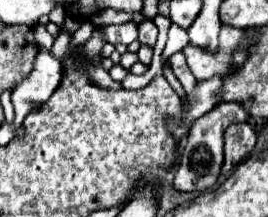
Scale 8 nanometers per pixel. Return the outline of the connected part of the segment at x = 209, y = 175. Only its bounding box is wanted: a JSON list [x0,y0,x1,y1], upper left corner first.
[173,102,249,192]

